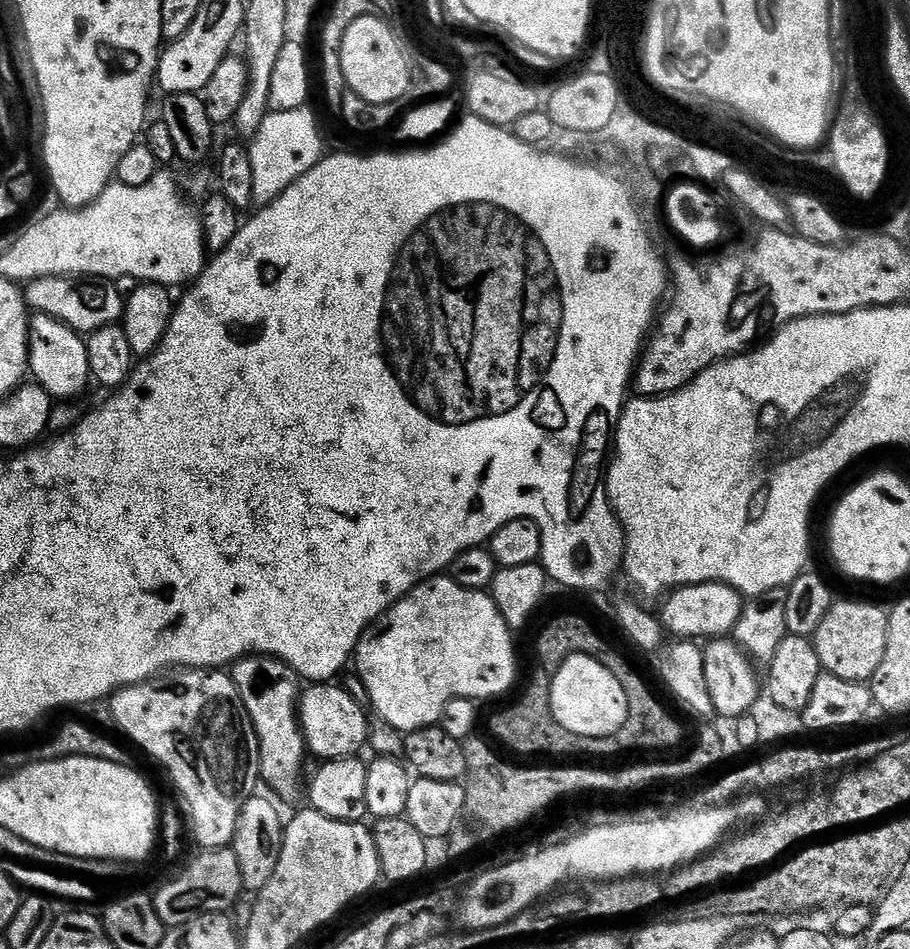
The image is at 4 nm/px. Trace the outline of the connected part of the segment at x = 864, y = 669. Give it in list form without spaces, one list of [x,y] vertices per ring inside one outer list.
[[[844,600],[841,604],[840,601],[833,603],[812,631],[810,639],[820,667],[827,675],[866,682],[871,679],[877,664],[880,663],[885,631],[885,609],[875,608],[872,604],[859,604],[856,600]]]

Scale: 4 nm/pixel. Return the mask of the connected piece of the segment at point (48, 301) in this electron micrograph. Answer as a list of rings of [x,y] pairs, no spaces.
[[[51,276],[27,281],[23,285],[22,295],[25,305],[33,313],[54,318],[77,334],[91,334],[99,328],[115,325],[123,315],[125,297],[119,296],[112,288],[115,287],[104,282],[81,283],[76,278]]]

